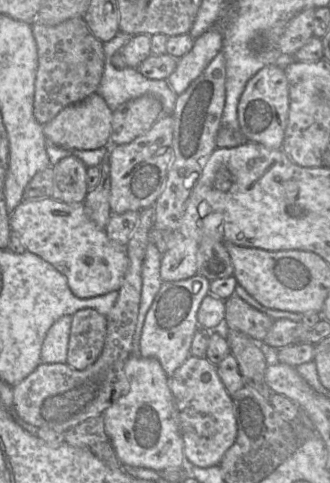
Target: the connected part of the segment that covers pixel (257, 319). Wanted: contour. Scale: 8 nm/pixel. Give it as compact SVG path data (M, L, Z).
M236 294L225 300L224 325L220 329L225 335L226 329L239 331L258 343L272 327L274 320L255 309Z

